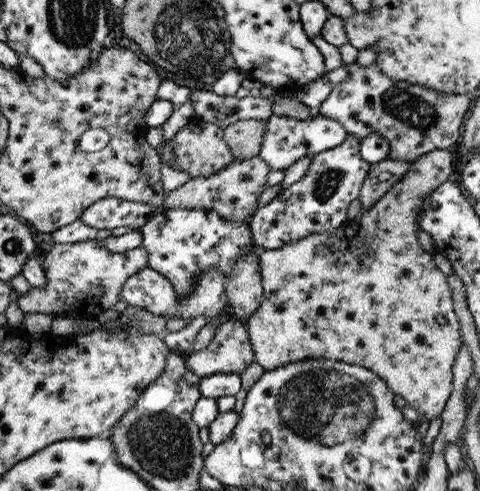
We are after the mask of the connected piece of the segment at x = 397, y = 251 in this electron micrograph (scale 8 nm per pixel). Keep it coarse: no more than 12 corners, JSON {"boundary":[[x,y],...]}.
{"boundary":[[421,155],[364,215],[259,252],[264,370],[373,371],[432,419],[460,351]]}

